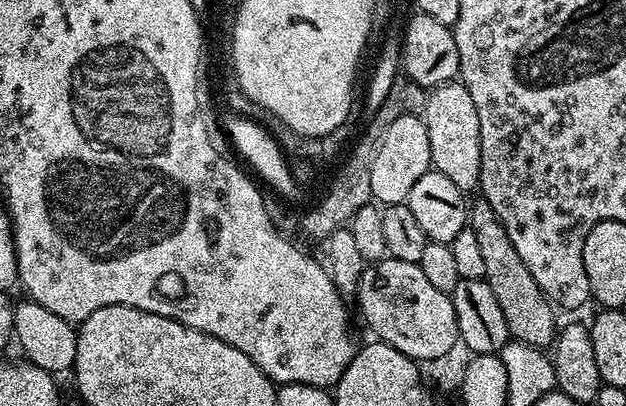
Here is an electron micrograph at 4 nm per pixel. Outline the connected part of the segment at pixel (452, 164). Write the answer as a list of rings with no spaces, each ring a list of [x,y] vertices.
[[[460,81],[440,83],[426,94],[426,109],[423,114],[430,164],[455,183],[462,193],[478,186],[481,177],[481,150],[479,149],[479,119],[475,113],[475,101]]]

